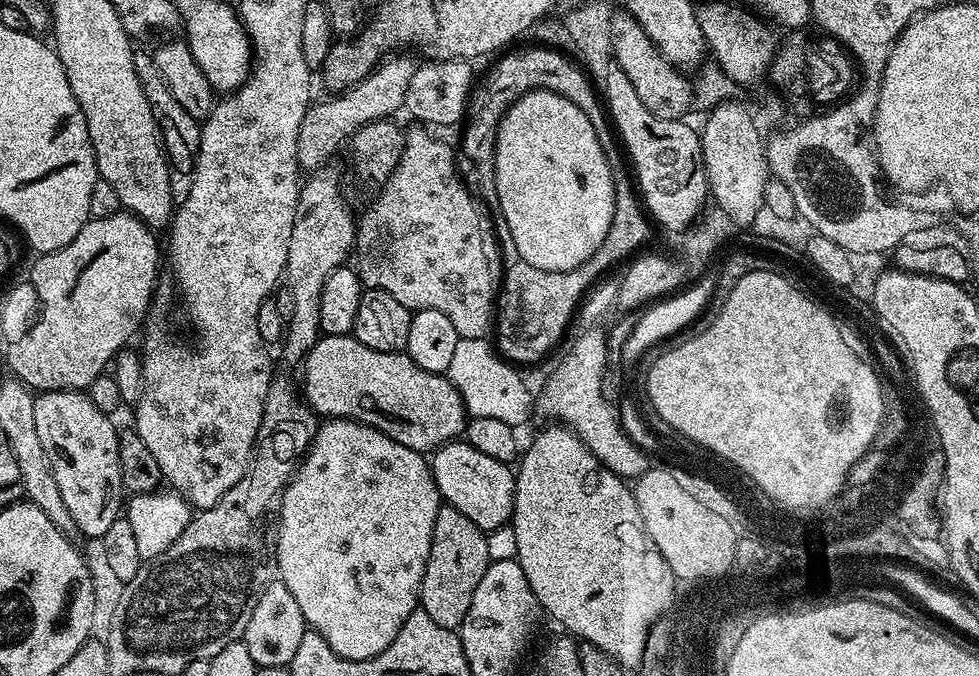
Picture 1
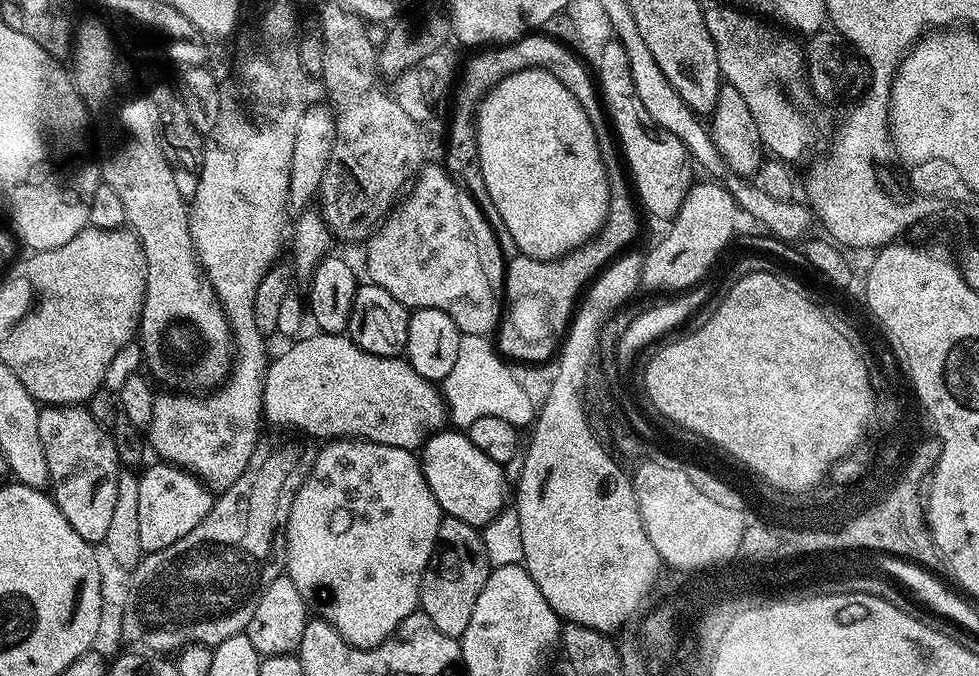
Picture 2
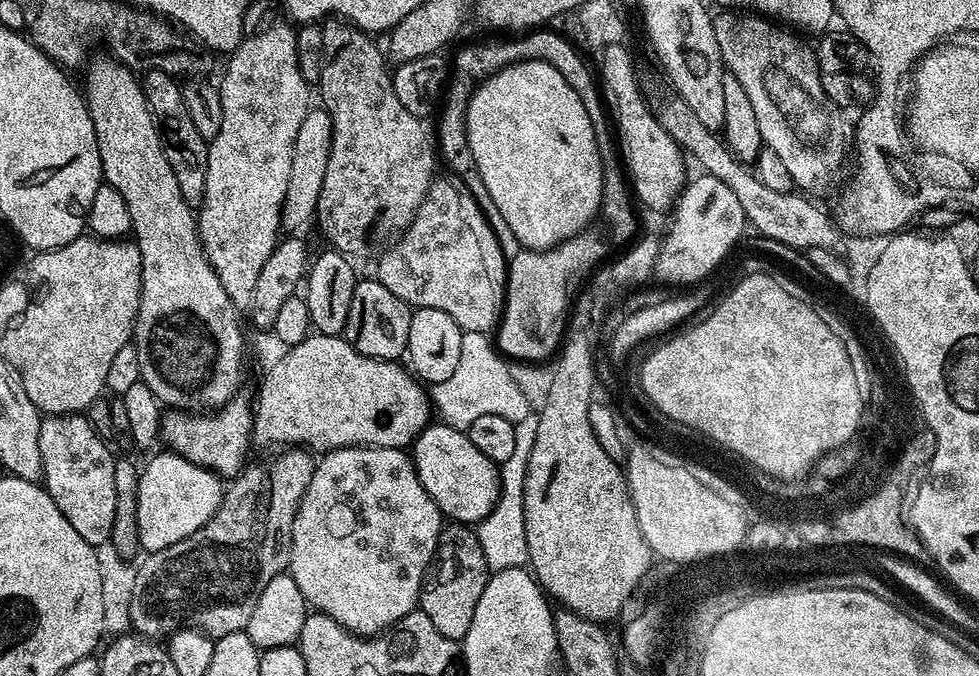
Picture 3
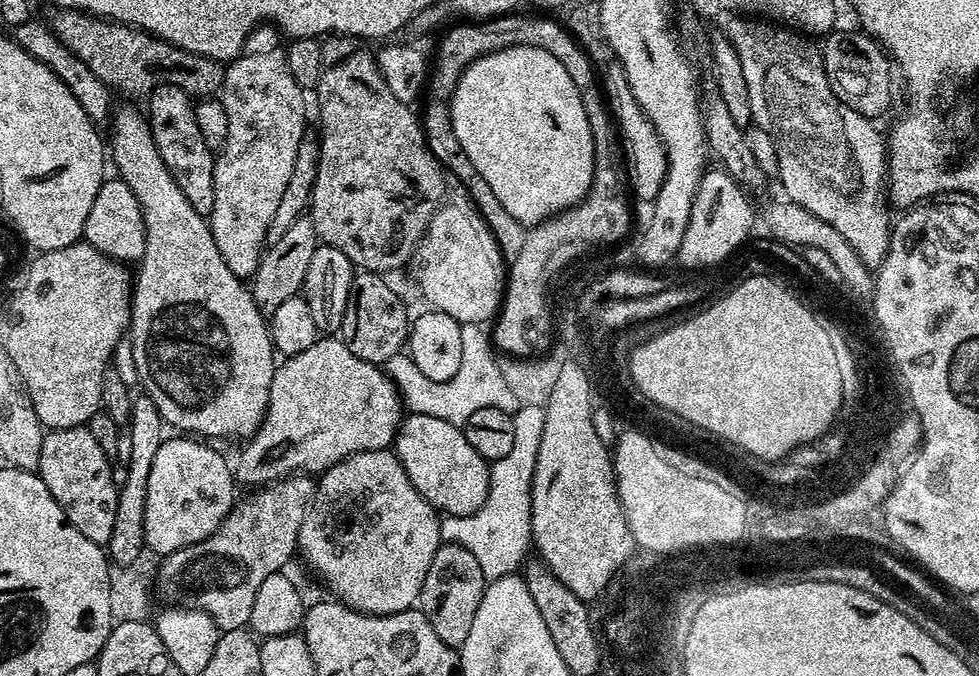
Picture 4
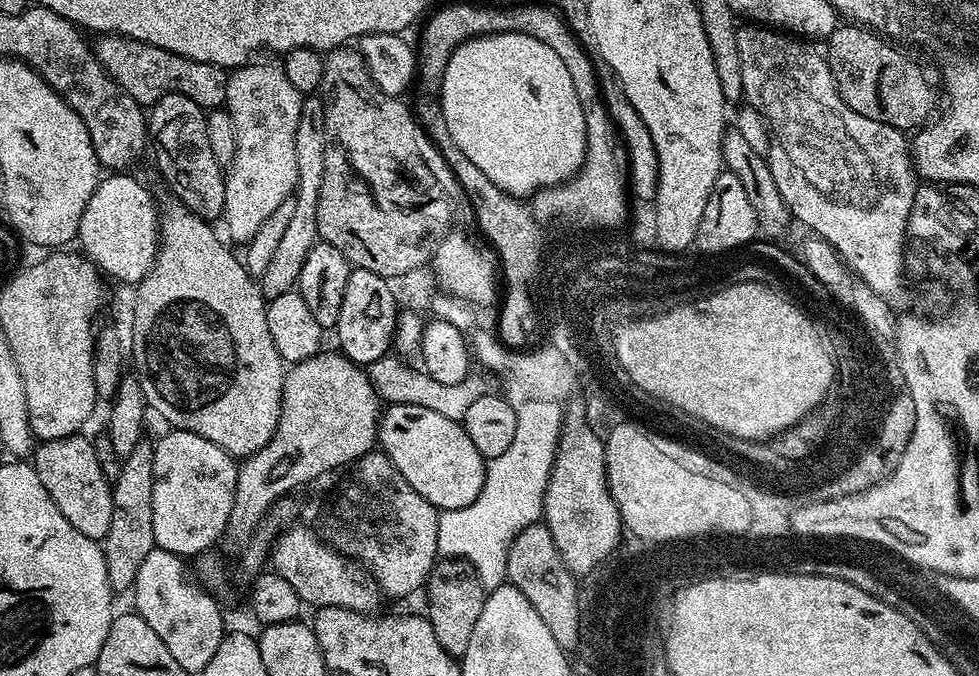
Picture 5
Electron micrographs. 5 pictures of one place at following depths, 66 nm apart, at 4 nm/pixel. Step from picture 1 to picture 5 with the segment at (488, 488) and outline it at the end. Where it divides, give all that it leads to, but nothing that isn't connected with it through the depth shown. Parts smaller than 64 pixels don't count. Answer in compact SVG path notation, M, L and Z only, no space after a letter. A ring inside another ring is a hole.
M390 404L380 413L380 423L376 425L376 439L379 451L387 456L389 462L430 502L437 510L458 510L462 506L470 506L484 485L486 461L478 454L474 442L470 442L470 434L466 434L463 423L459 420L445 418L434 410L425 410L422 406L409 404Z

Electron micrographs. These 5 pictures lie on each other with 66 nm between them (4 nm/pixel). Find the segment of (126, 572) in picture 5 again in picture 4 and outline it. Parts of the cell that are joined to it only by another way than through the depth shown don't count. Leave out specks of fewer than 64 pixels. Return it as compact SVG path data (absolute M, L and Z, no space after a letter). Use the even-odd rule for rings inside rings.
M147 394L133 397L129 424L126 434L130 438L130 462L126 467L126 475L118 488L118 506L115 510L114 531L106 548L109 557L120 566L133 565L145 549L145 502L146 484L149 482L150 468L154 457L158 454L165 438L165 425L158 414L157 407Z

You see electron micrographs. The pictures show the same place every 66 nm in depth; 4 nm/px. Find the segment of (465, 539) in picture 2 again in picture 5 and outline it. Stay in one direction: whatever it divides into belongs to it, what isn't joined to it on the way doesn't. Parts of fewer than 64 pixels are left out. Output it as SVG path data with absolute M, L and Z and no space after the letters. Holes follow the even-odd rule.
M444 558L433 567L432 573L428 575L427 592L426 619L432 623L434 638L438 638L442 650L446 650L452 657L464 657L466 646L470 646L470 634L474 634L474 625L478 623L478 614L482 614L486 595L484 584L464 560Z

